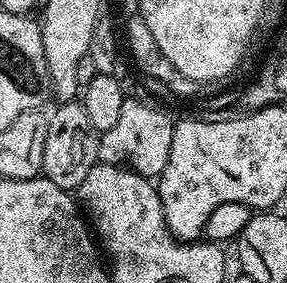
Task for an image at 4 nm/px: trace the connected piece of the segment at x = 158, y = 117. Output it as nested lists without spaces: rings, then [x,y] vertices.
[[[128,99],[120,107],[120,116],[98,142],[98,159],[104,165],[120,165],[134,170],[142,177],[157,179],[168,163],[168,151],[172,151],[172,135],[175,122],[162,109],[146,101]]]

